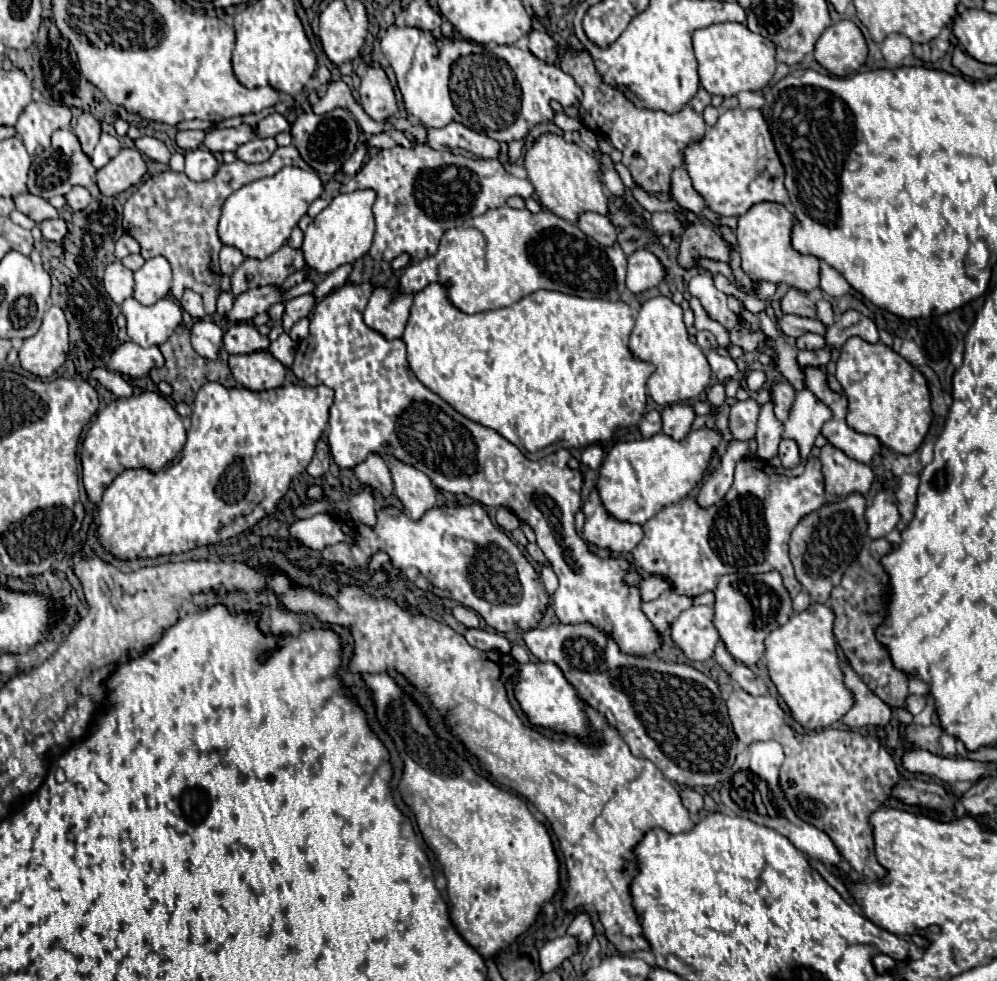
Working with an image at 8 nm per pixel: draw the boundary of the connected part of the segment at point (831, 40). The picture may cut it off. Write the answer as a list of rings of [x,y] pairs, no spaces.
[[[851,20],[829,26],[815,44],[815,60],[835,76],[855,72],[867,58],[867,44]]]

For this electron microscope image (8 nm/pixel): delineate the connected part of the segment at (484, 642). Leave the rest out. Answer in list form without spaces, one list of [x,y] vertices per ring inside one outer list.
[[[467,628],[467,634],[463,634],[465,640],[479,648],[479,650],[501,650],[501,652],[511,652],[511,642],[497,634],[497,632],[485,632],[479,628]]]

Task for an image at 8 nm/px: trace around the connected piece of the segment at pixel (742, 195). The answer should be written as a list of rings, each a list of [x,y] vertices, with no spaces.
[[[735,108],[721,114],[717,124],[707,128],[703,140],[687,148],[685,168],[693,180],[693,188],[719,216],[743,216],[759,202],[779,202],[785,206],[791,202],[783,184],[785,168],[773,146],[769,124],[763,112],[755,108]]]

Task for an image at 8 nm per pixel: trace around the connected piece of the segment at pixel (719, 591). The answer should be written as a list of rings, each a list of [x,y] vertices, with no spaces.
[[[779,572],[767,574],[725,574],[719,578],[715,588],[715,604],[713,604],[713,624],[719,632],[721,642],[729,650],[733,658],[751,666],[763,658],[763,640],[777,626],[785,624],[791,616],[791,598],[781,582]]]

